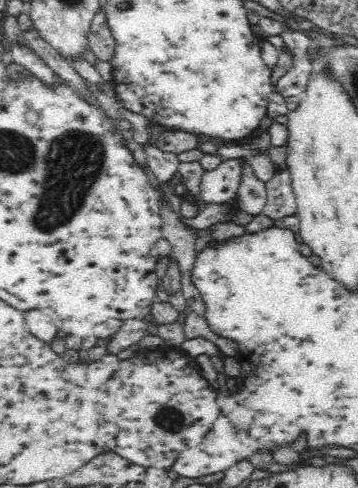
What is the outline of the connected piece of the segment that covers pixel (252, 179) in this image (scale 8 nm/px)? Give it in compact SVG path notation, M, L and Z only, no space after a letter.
M247 159L242 167L242 178L236 191L237 205L241 211L252 216L263 213L266 204L267 190L262 180L258 179L255 170L248 164Z

